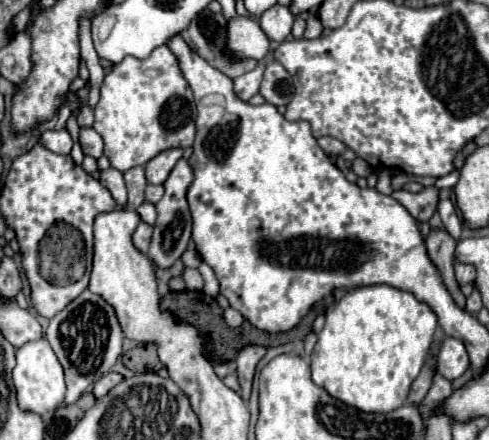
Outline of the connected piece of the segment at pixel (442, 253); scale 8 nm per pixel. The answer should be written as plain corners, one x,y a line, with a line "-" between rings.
433,227
431,233
427,235
425,243
427,243
427,253
429,253
431,261
433,261
435,267
441,271
445,285
447,285
449,291
453,293
453,299
457,301
457,305
465,307
465,295
459,293
457,281
455,281
455,275
453,275
453,259
455,259
457,241
451,239
451,235
447,235
445,229

